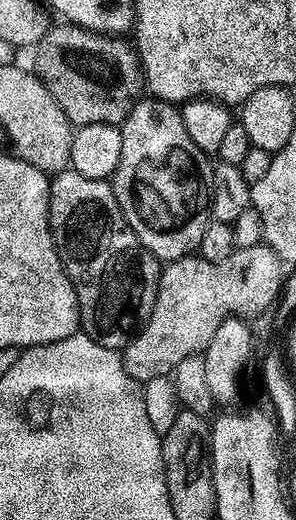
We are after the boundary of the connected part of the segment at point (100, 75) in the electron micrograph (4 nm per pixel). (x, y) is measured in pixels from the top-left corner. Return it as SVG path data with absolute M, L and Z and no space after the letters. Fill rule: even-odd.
M60 22L60 25L49 27L48 32L41 38L40 43L34 49L36 76L44 83L46 90L62 106L62 114L73 126L81 124L115 124L124 123L128 118L128 111L136 103L142 92L142 69L139 55L134 51L131 43L113 36L102 36L97 32L91 32L80 28L76 24Z

